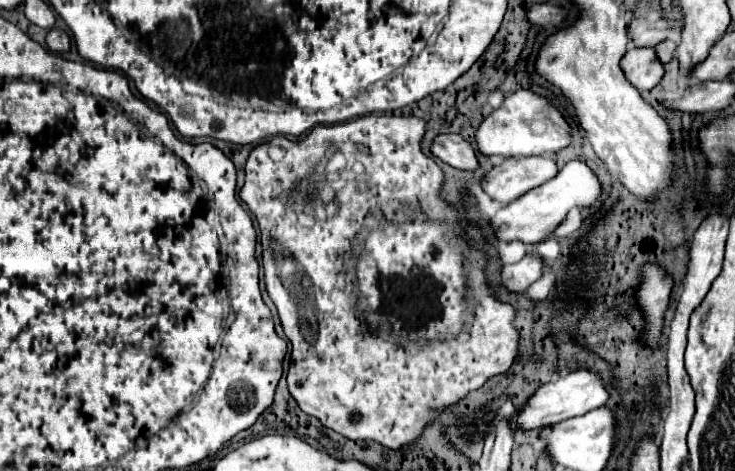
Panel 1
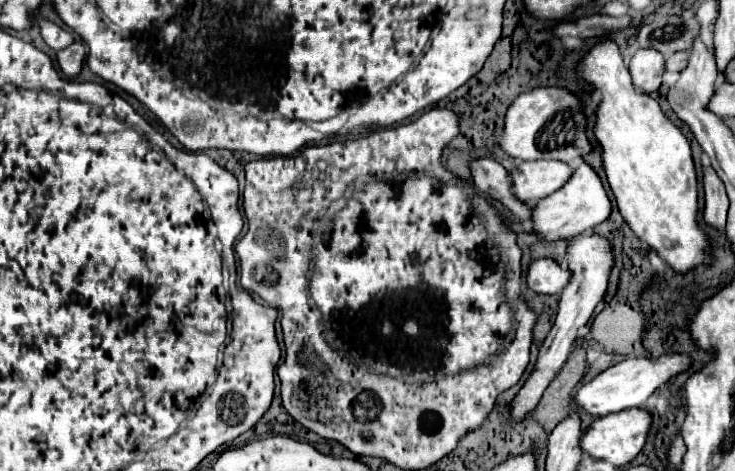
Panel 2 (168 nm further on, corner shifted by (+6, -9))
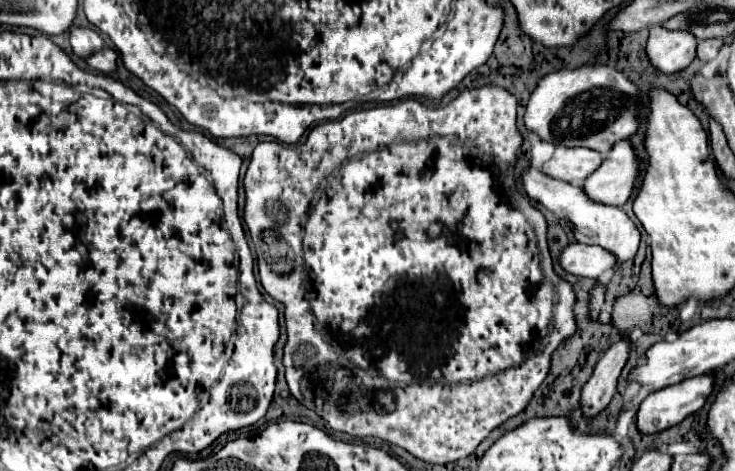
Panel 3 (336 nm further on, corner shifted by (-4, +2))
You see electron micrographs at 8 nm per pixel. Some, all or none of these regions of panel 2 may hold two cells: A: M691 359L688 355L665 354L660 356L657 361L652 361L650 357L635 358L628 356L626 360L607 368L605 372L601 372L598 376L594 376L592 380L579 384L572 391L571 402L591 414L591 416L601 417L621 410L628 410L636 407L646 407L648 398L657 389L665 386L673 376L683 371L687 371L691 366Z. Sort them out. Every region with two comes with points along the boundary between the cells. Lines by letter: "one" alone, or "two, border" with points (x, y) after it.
A: one

